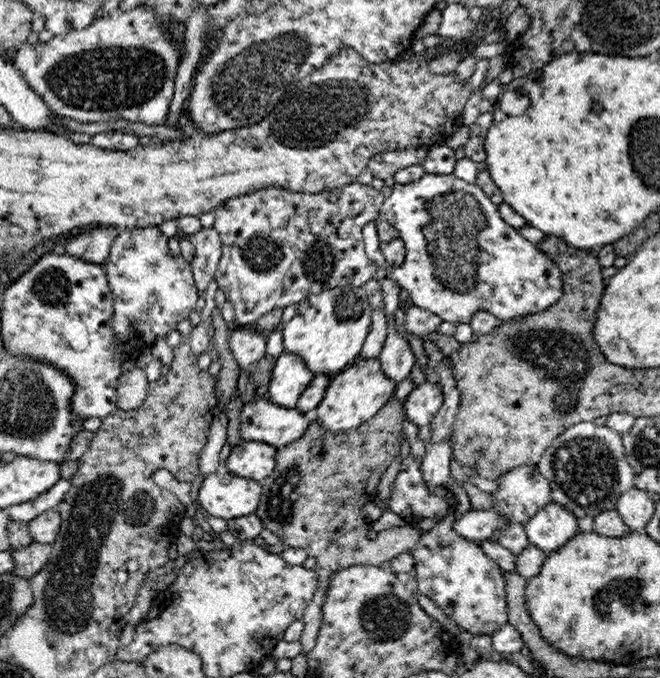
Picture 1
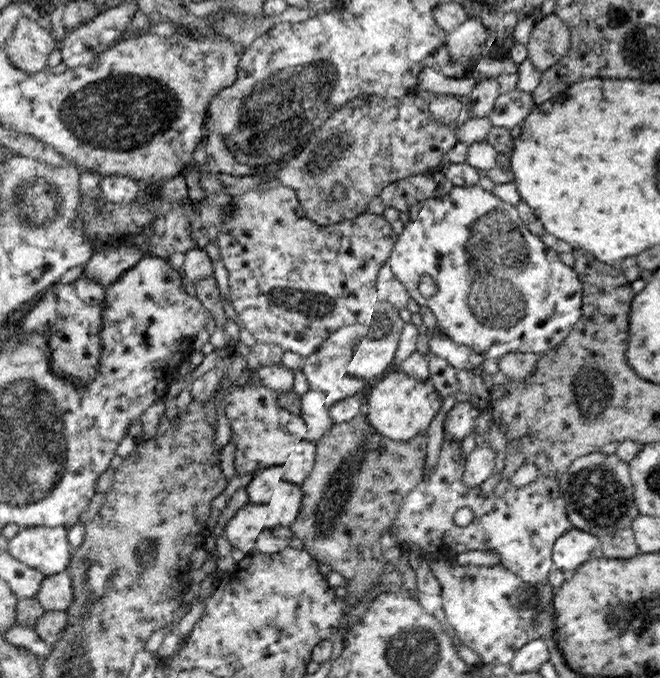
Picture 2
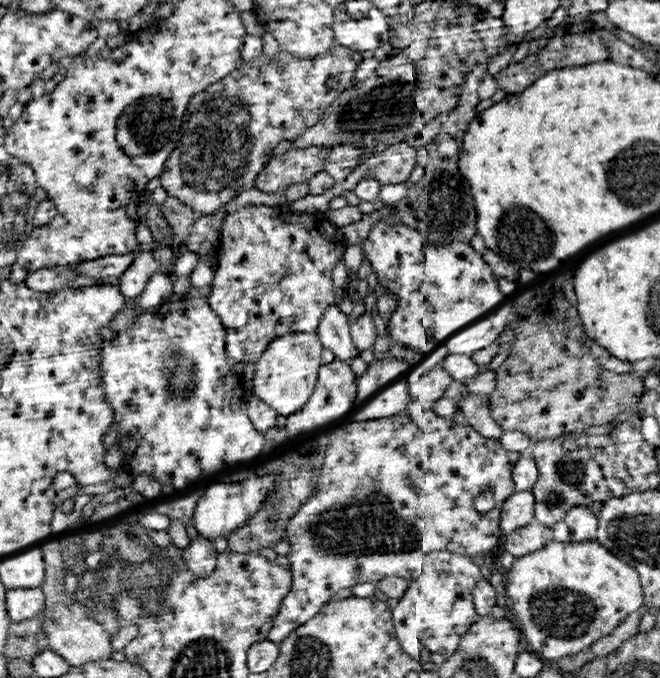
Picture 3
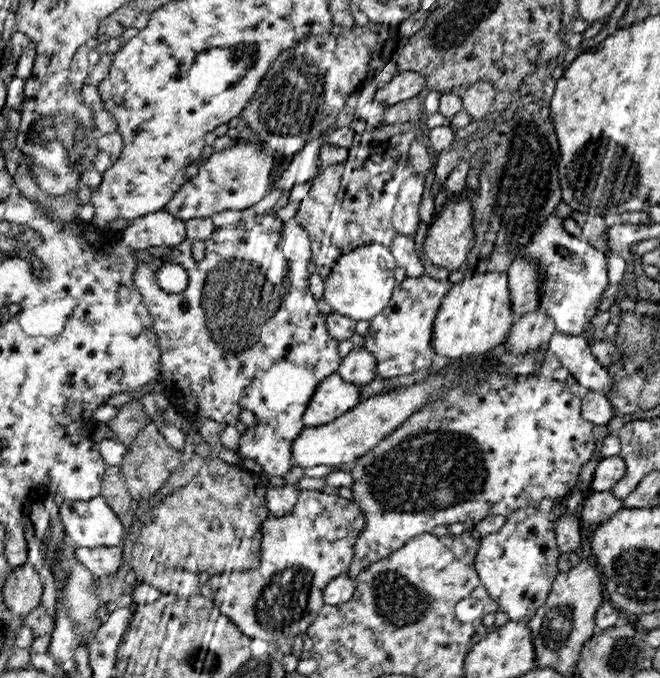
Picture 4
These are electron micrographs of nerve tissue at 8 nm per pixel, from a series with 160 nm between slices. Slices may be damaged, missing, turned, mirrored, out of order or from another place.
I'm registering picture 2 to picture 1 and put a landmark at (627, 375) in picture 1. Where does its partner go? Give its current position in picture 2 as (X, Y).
(646, 396)

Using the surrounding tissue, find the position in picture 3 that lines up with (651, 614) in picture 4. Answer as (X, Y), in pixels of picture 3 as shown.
(579, 653)

